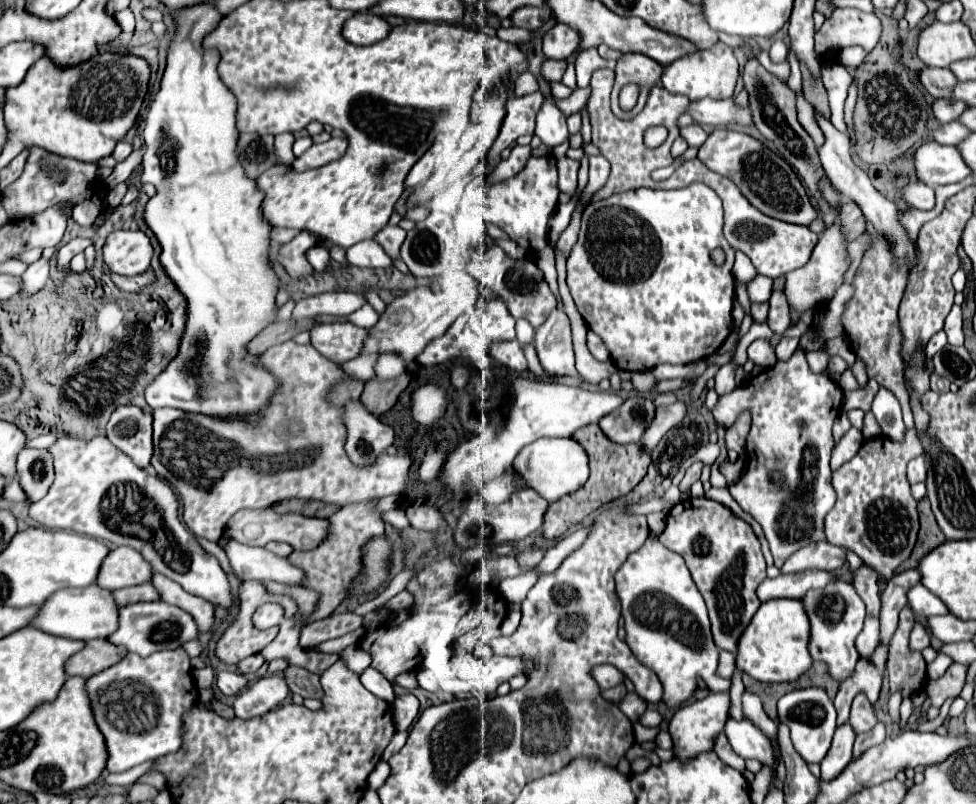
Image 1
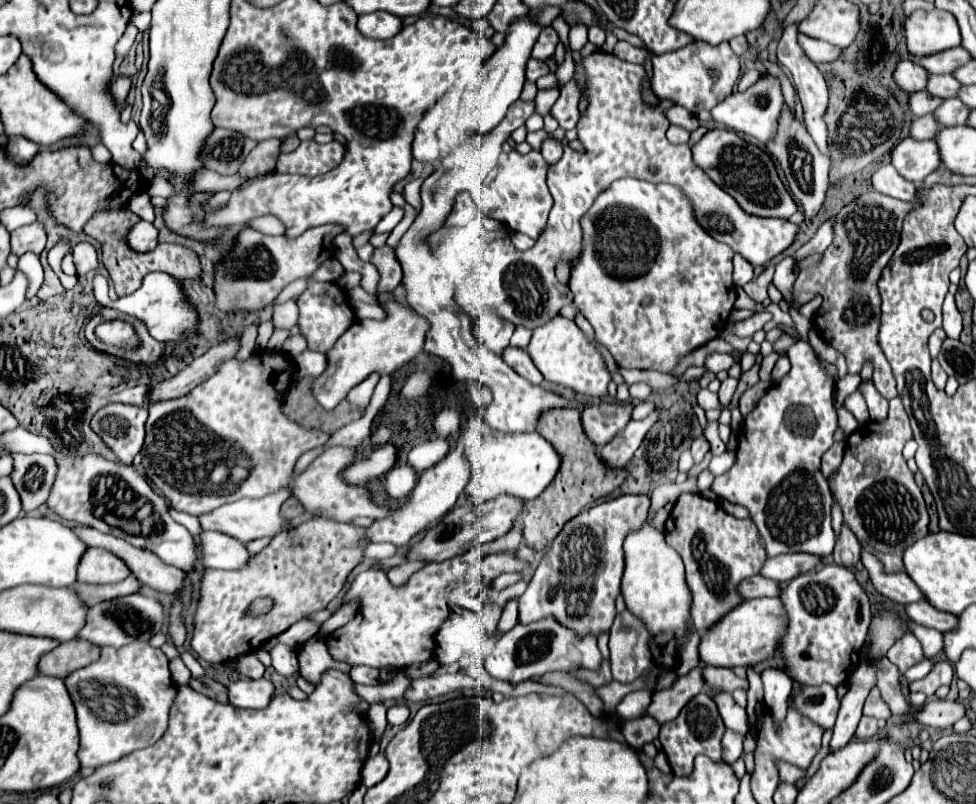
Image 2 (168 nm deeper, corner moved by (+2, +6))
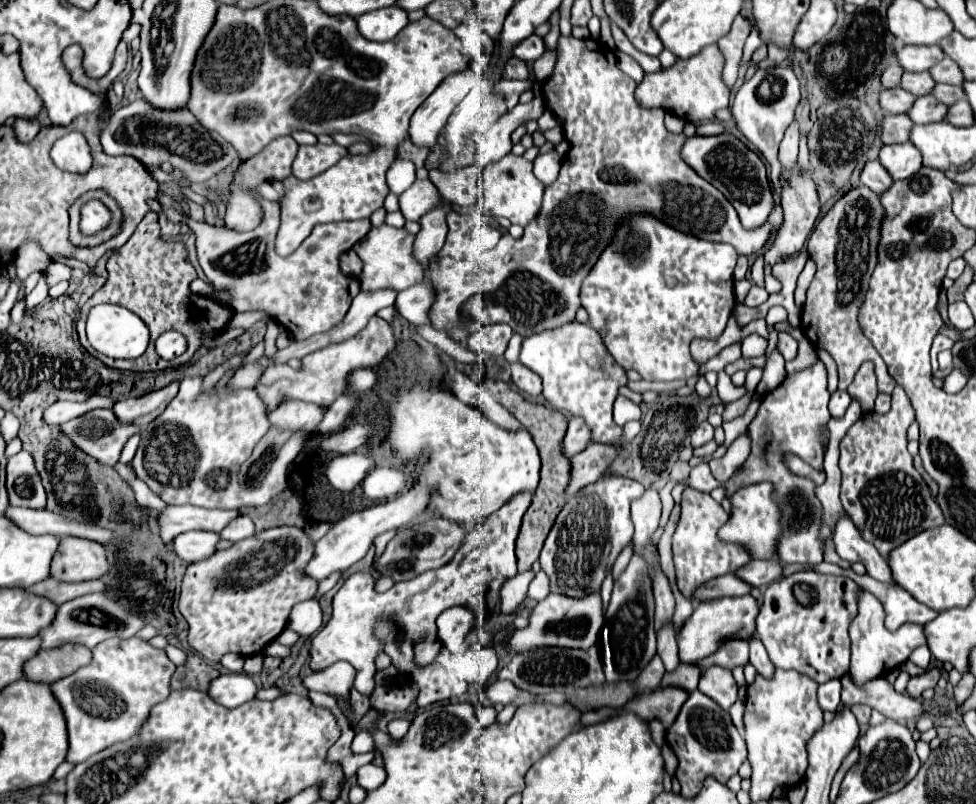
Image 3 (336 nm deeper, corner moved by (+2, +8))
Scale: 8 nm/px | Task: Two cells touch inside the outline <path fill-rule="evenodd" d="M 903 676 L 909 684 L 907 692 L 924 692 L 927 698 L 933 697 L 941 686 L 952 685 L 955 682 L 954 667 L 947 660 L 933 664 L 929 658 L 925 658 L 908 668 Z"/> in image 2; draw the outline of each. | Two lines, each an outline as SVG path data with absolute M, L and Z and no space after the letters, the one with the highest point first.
M925 658L922 662L919 662L915 666L908 668L906 673L903 673L904 678L908 684L918 681L930 673L933 662L929 658Z
M947 660L938 661L932 665L932 669L927 676L910 683L907 692L924 692L927 698L931 698L941 686L954 684L954 679L953 665Z

